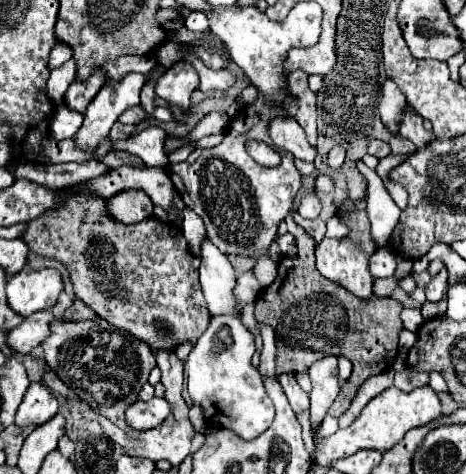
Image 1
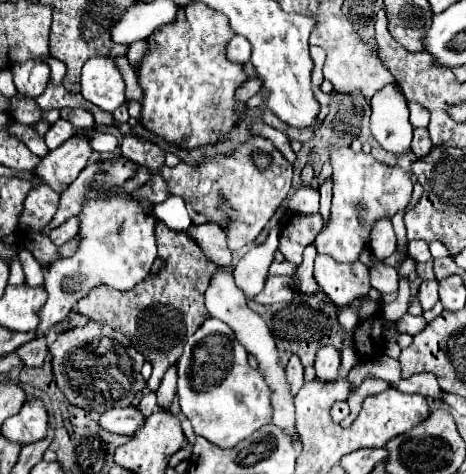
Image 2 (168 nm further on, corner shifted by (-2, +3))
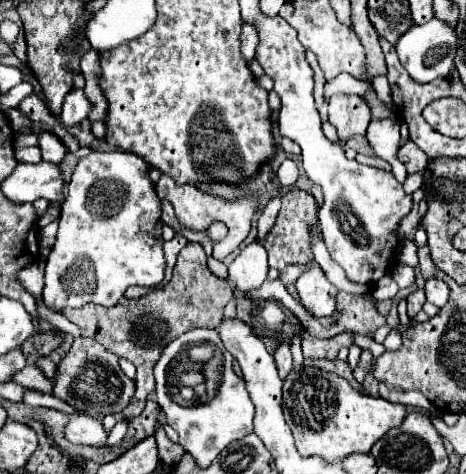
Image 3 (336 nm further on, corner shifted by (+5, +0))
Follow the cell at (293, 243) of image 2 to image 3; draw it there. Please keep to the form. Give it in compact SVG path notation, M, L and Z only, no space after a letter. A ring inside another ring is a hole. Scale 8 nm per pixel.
M293 189L293 191L285 193L281 197L281 201L283 201L283 205L281 205L281 211L277 215L273 229L267 233L267 237L259 239L261 243L265 243L265 249L269 253L269 265L279 271L289 263L307 265L309 261L313 261L313 253L311 253L311 245L309 245L309 225L315 223L315 213L317 213L317 203L315 203L313 195L309 195L307 191Z

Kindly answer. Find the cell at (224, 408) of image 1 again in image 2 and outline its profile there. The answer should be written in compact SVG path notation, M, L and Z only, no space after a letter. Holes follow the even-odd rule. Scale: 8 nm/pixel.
M216 318L206 320L184 344L184 352L178 358L176 368L178 368L176 370L178 372L176 394L180 400L180 408L182 408L182 414L190 420L196 436L206 438L208 442L212 442L220 448L232 448L240 440L252 436L260 426L270 422L270 414L272 414L270 394L268 394L270 390L264 384L258 370L250 368L246 350L236 342L236 336L224 322L220 322Z

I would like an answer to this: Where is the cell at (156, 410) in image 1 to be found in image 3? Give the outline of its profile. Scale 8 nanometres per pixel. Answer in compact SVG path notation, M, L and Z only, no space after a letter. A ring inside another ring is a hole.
M77 415L65 427L65 437L71 443L85 443L85 445L107 445L109 431L103 427L103 421L93 419L89 415Z

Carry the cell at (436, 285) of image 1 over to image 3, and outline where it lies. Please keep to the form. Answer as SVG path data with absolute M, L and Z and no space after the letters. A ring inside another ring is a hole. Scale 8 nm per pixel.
M415 289L415 291L407 297L407 313L409 313L411 319L423 309L423 303L425 303L425 291L423 291L423 289Z

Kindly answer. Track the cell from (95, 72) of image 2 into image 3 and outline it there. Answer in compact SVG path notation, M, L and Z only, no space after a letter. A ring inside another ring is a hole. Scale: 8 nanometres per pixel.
M73 89L73 91L67 93L65 103L63 103L63 111L61 111L63 125L79 123L79 121L85 119L91 111L93 111L93 103L87 99L85 91L83 91L83 89Z

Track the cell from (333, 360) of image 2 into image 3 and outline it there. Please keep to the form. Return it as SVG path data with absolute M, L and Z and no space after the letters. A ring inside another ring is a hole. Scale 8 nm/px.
M351 331L339 333L333 339L317 339L313 335L303 335L303 339L301 339L303 355L307 359L329 359L329 361L333 361L333 359L337 359L337 351L341 347L349 347L353 343L353 337L355 337L355 333L351 333Z

